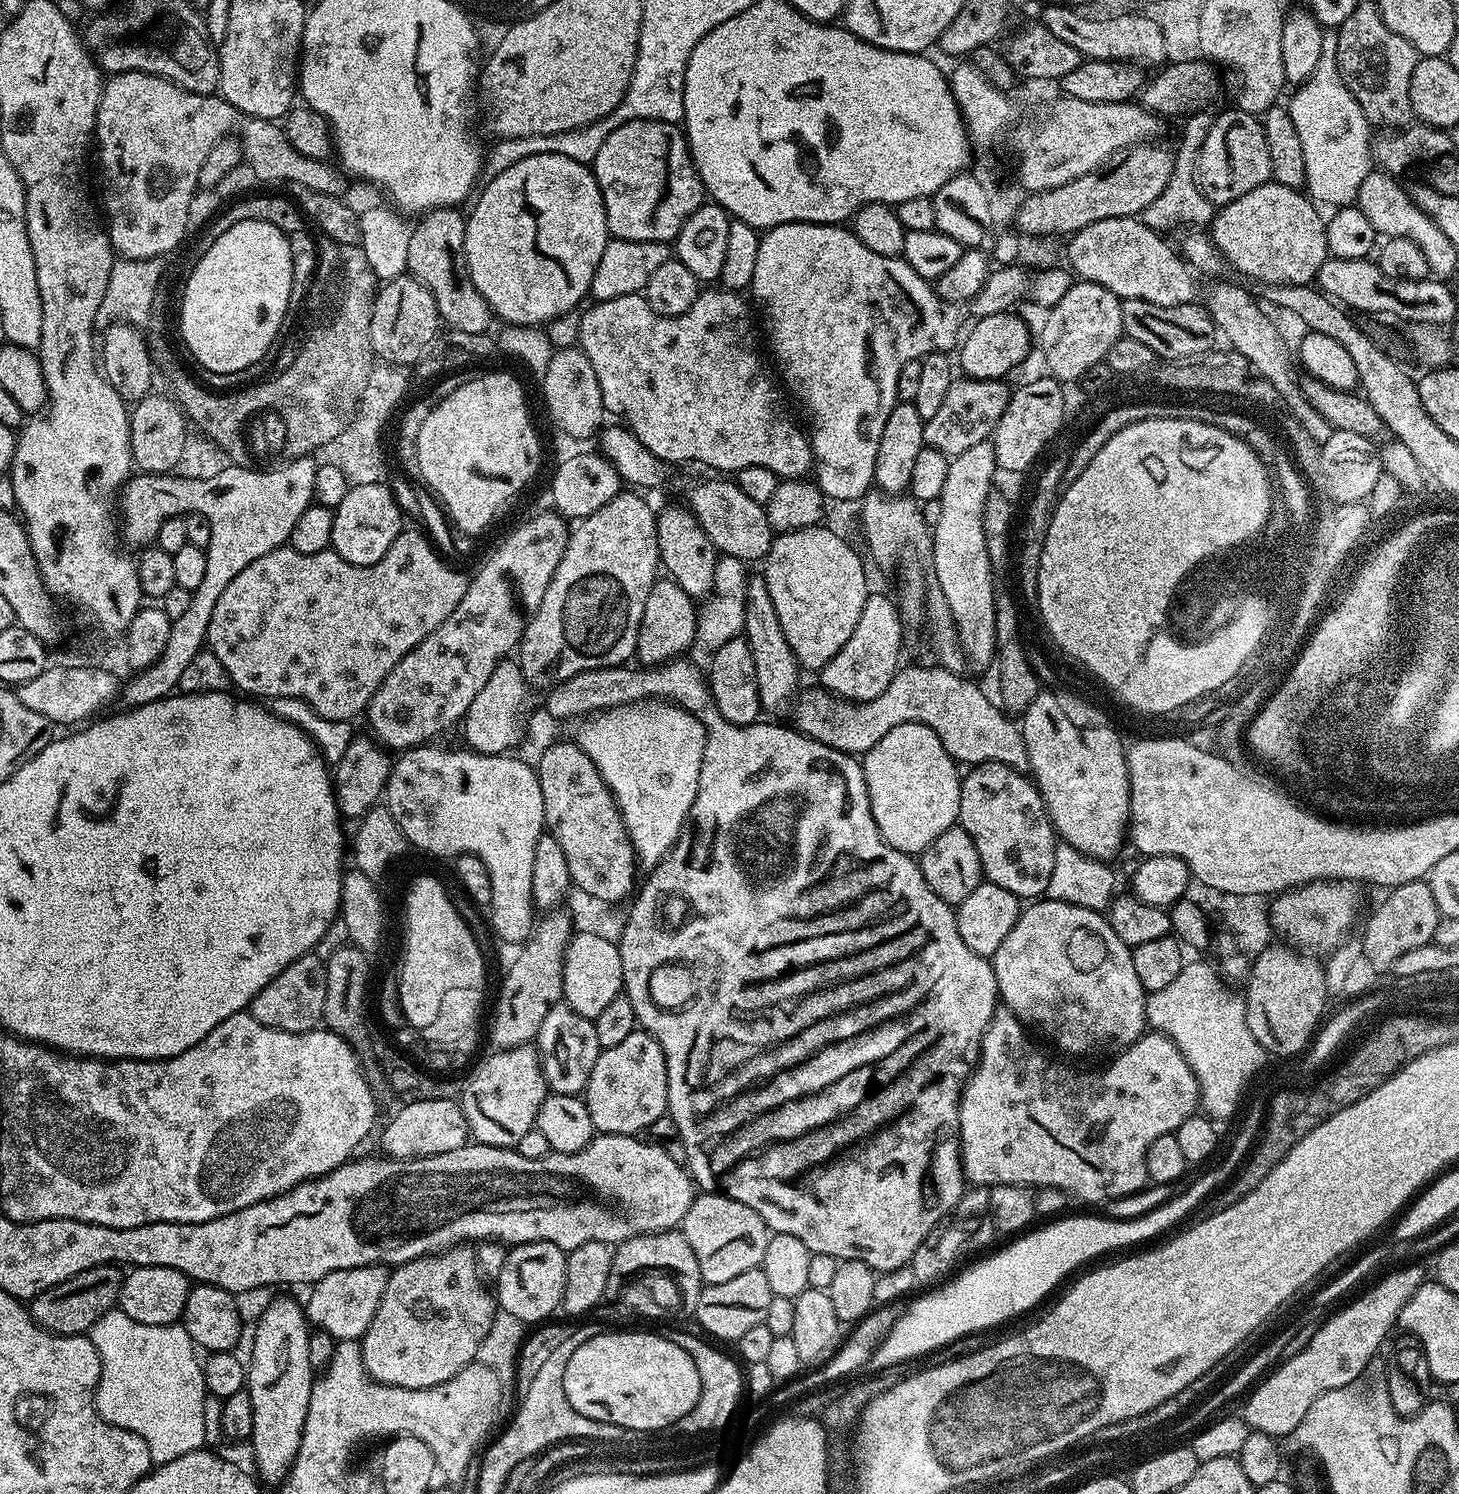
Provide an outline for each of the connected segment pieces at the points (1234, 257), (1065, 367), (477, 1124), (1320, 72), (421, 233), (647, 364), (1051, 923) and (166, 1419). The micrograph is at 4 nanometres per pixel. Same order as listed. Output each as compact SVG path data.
M1269 182L1221 207L1212 217L1210 235L1229 265L1260 284L1312 284L1322 262L1329 259L1325 217L1303 191Z
M1089 280L1073 282L1062 302L1047 309L1044 329L1038 332L1038 348L1044 351L1047 371L1061 382L1079 381L1086 370L1097 367L1107 357L1110 346L1124 335L1121 297Z
M528 1044L493 1051L493 1056L480 1060L465 1078L458 1092L458 1103L471 1139L495 1148L515 1149L527 1131L534 1128L538 1106L549 1095L544 1071L540 1069L540 1053Z
M1325 35L1322 58L1318 66L1314 66L1314 74L1293 92L1296 93L1286 107L1302 141L1307 195L1321 205L1351 205L1359 197L1362 182L1374 171L1374 132L1362 106L1358 106L1346 82L1342 82L1336 65L1335 35Z
M459 207L434 208L423 213L410 232L410 248L407 251L407 271L421 280L434 294L434 302L440 311L441 321L456 332L466 334L487 333L494 324L492 308L478 294L474 282L468 277L464 264L464 243L466 242L466 216Z
M712 286L709 290L701 291L700 296L680 316L663 316L654 311L643 295L623 296L613 300L602 300L593 303L586 310L581 322L578 347L586 354L590 366L594 366L594 374L598 374L598 386L602 390L602 402L605 413L612 412L626 427L637 436L639 442L646 446L650 453L669 465L680 464L683 460L693 460L696 464L705 464L708 468L717 468L720 474L735 474L746 466L766 466L766 470L774 470L781 480L799 480L807 477L814 468L812 441L809 433L796 425L794 417L788 413L786 405L780 401L768 372L764 369L764 360L756 349L756 336L752 333L752 312L743 300L741 293L736 290L725 290L720 286Z
M1040 898L1029 903L1021 911L1014 930L1010 930L1010 934L1006 934L1006 938L1002 938L998 950L990 959L996 975L996 990L1003 1007L1010 1009L1029 1029L1035 1030L1037 1028L1042 1035L1049 1036L1062 1051L1073 1052L1074 1055L1080 1056L1083 1052L1092 1052L1095 1048L1108 1048L1111 1044L1114 1046L1113 1049L1123 1050L1145 1035L1146 1025L1148 1024L1148 1015L1146 1014L1148 996L1142 983L1138 980L1137 971L1134 970L1132 951L1133 949L1129 945L1122 942L1122 938L1118 938L1118 934L1114 934L1114 930L1108 924L1107 919L1099 911L1049 898Z
M113 1310L102 1314L102 1318L92 1324L90 1339L100 1359L94 1399L96 1413L102 1419L122 1430L138 1434L138 1438L146 1442L146 1450L150 1450L150 1458L156 1466L174 1462L174 1458L182 1458L182 1454L199 1452L205 1447L203 1402L209 1395L204 1386L201 1357L190 1334L186 1334L183 1323L146 1326L142 1322L134 1322L134 1318L122 1311Z

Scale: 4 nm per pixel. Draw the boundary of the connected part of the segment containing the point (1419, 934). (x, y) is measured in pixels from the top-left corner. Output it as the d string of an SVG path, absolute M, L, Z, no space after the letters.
M1427 879L1400 884L1398 887L1391 889L1385 896L1388 897L1369 914L1368 921L1364 924L1364 931L1362 931L1364 958L1369 959L1377 970L1391 969L1393 962L1402 954L1406 954L1406 950L1416 950L1418 946L1431 944L1434 938L1434 929L1438 926L1441 918Z

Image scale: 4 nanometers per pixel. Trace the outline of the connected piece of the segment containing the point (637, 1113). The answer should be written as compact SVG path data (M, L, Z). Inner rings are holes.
M637 1030L630 1038L601 1051L582 1099L590 1110L597 1133L605 1136L636 1136L647 1130L668 1110L666 1058L662 1046L648 1032Z

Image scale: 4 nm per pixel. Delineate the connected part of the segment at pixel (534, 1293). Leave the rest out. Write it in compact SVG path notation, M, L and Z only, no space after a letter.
M535 1240L511 1245L506 1262L502 1262L502 1274L494 1282L494 1300L499 1311L514 1315L525 1326L547 1321L547 1316L559 1309L564 1299L567 1261L565 1252L554 1246L554 1242Z

